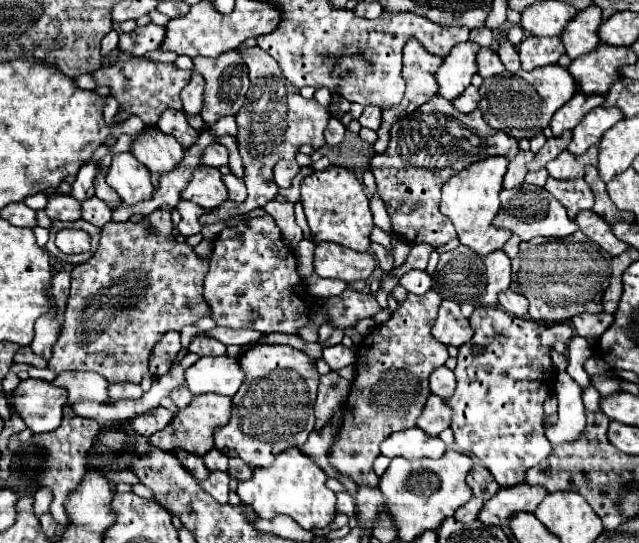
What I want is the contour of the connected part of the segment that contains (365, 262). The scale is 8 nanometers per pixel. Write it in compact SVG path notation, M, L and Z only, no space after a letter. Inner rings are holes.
M318 243L314 251L314 267L320 277L342 279L346 283L368 279L376 261L370 253L358 253L334 243Z

